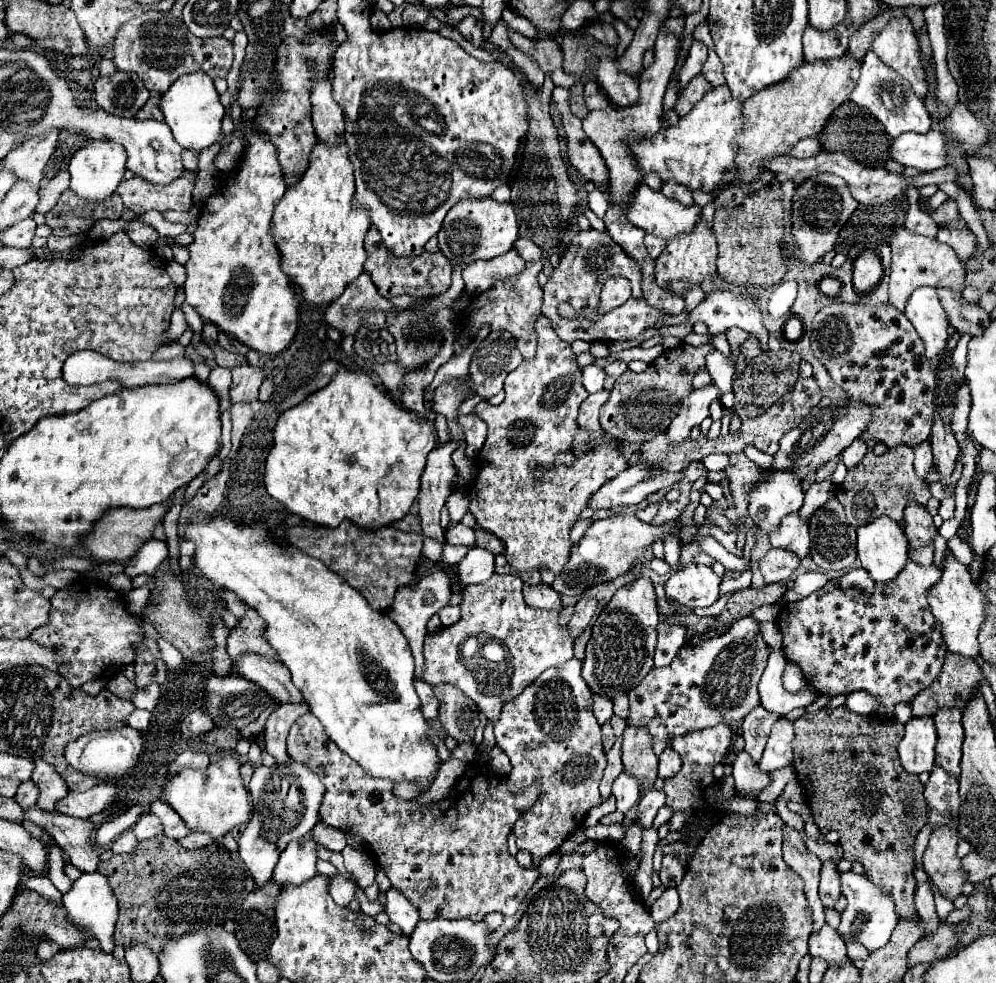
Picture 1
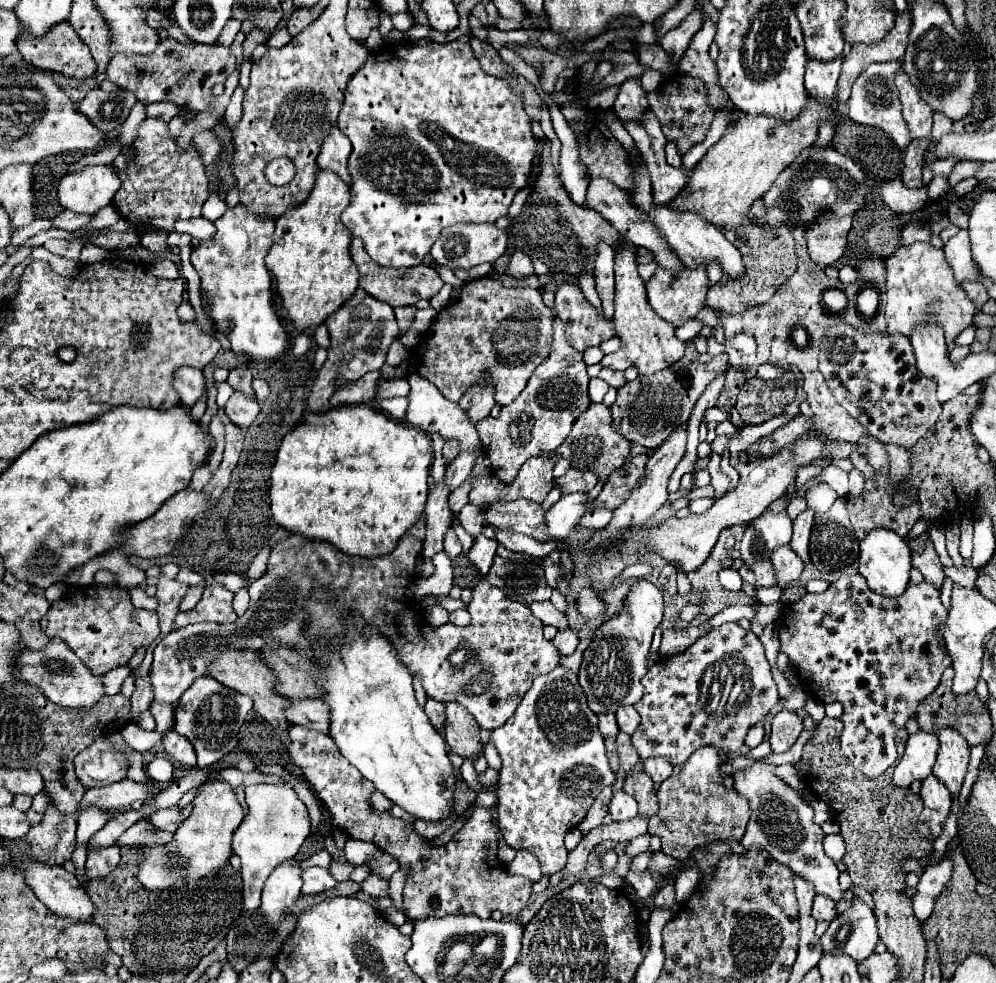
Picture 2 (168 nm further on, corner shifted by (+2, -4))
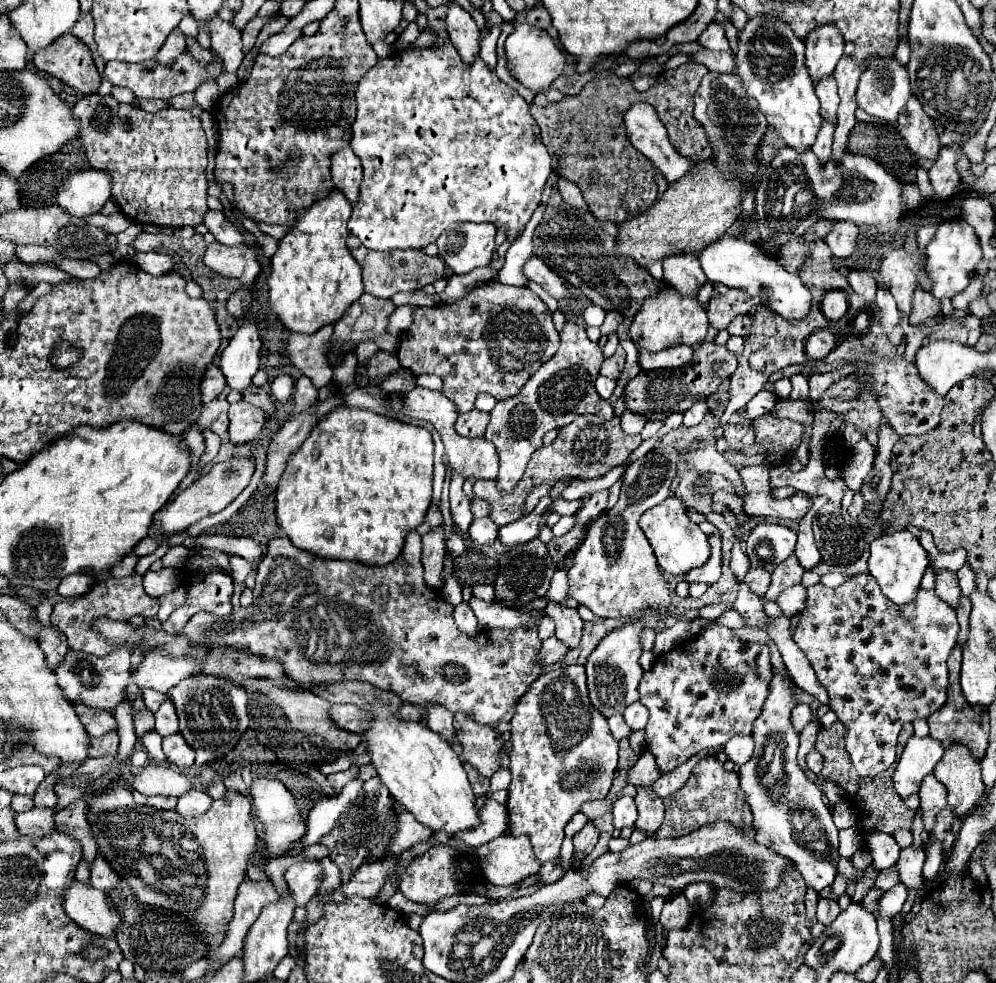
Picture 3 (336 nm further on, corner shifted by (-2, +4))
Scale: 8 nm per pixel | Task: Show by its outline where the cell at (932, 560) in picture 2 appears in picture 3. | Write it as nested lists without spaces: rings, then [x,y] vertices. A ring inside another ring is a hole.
[[[940,569],[936,573],[936,589],[938,597],[942,601],[946,601],[950,607],[956,607],[958,599],[960,599],[960,587],[958,587],[958,579],[956,579],[956,573],[948,571],[948,569]]]

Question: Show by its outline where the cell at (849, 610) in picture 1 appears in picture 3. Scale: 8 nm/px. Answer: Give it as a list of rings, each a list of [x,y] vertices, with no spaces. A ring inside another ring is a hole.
[[[868,573],[852,575],[836,589],[828,589],[822,583],[808,587],[806,607],[800,611],[794,643],[804,651],[818,681],[826,687],[830,709],[846,727],[846,751],[862,777],[880,775],[896,761],[896,739],[902,723],[916,717],[926,719],[946,703],[946,659],[958,643],[958,633],[956,611],[928,589],[918,589],[916,599],[908,605],[894,605],[878,591],[878,583]]]

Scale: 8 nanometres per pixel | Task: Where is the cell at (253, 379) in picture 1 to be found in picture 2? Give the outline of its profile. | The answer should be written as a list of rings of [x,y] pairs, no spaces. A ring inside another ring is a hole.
[[[234,393],[226,407],[224,407],[230,423],[242,427],[242,429],[248,429],[254,421],[256,421],[256,415],[260,413],[260,407],[258,407],[258,401],[254,397],[248,397],[244,393]]]

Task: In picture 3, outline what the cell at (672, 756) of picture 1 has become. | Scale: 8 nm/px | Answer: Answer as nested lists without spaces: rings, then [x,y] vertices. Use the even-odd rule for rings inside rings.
[[[644,751],[638,759],[638,763],[630,769],[628,773],[628,783],[632,785],[652,785],[658,777],[660,777],[660,769],[656,765],[654,755],[650,755],[650,751]]]

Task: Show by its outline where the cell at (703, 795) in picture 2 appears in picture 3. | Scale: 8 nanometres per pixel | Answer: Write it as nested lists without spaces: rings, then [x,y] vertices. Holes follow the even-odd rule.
[[[714,755],[702,757],[696,763],[696,767],[692,769],[692,775],[686,781],[686,785],[680,791],[676,791],[674,795],[666,797],[664,805],[666,805],[666,815],[664,815],[664,821],[658,829],[658,833],[654,835],[658,839],[660,837],[684,837],[684,835],[690,835],[692,831],[696,831],[698,827],[716,823],[716,821],[728,821],[742,829],[752,827],[752,813],[742,795],[736,771],[726,771],[724,765]]]

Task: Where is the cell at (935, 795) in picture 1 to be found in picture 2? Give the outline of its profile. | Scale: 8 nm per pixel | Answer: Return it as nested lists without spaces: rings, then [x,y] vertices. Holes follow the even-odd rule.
[[[928,775],[922,781],[920,797],[922,797],[924,809],[922,809],[920,817],[918,817],[916,829],[928,841],[936,841],[942,835],[942,821],[950,813],[952,795],[950,795],[950,791],[946,787],[942,787],[942,783],[934,775]]]

